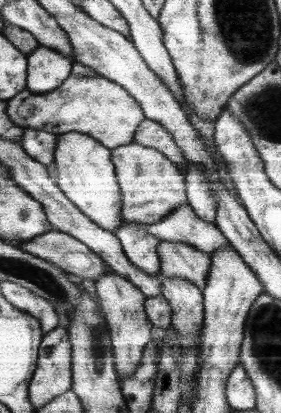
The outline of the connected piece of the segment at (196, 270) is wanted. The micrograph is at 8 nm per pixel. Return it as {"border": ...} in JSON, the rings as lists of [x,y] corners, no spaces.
{"border":[[[164,240],[157,247],[157,254],[161,256],[160,276],[190,280],[203,291],[212,266],[210,255],[187,243]]]}

